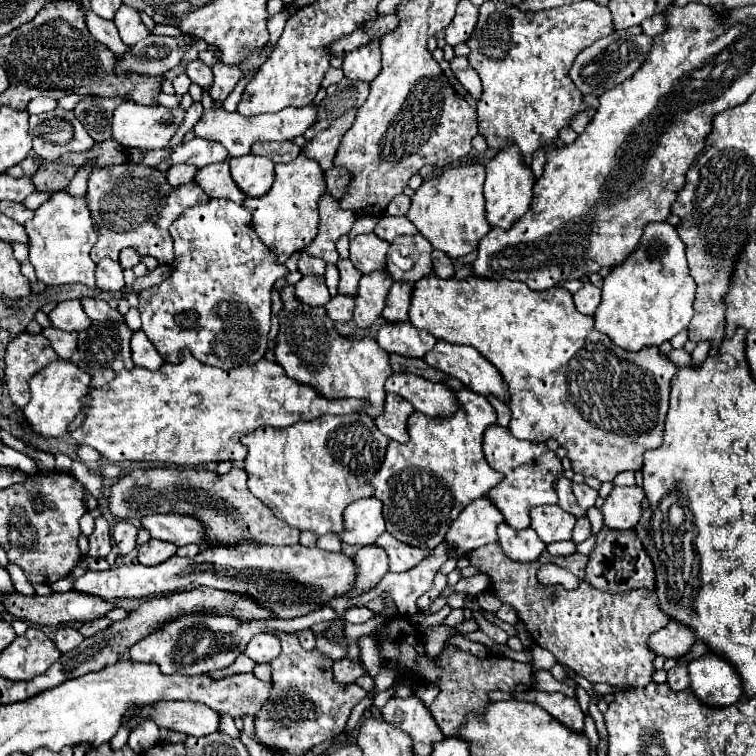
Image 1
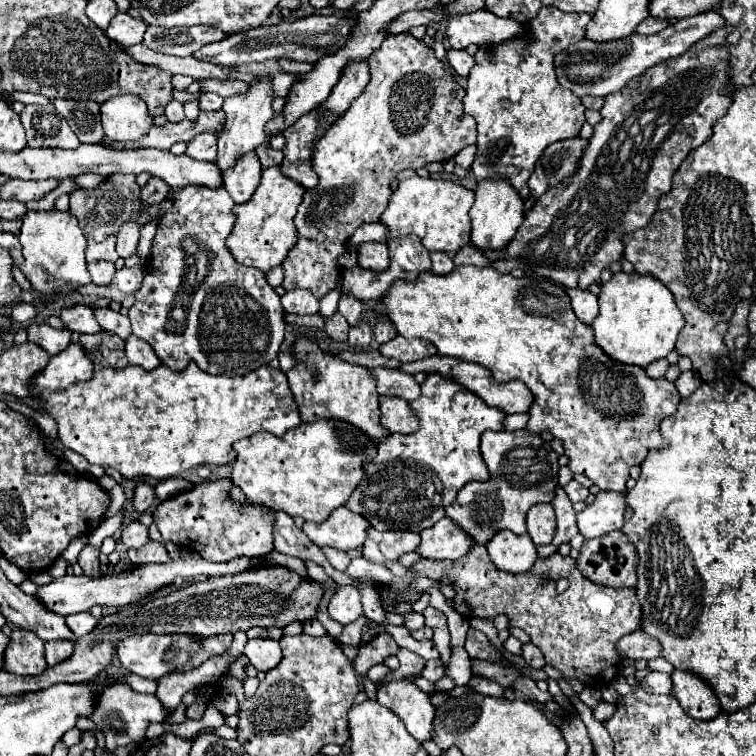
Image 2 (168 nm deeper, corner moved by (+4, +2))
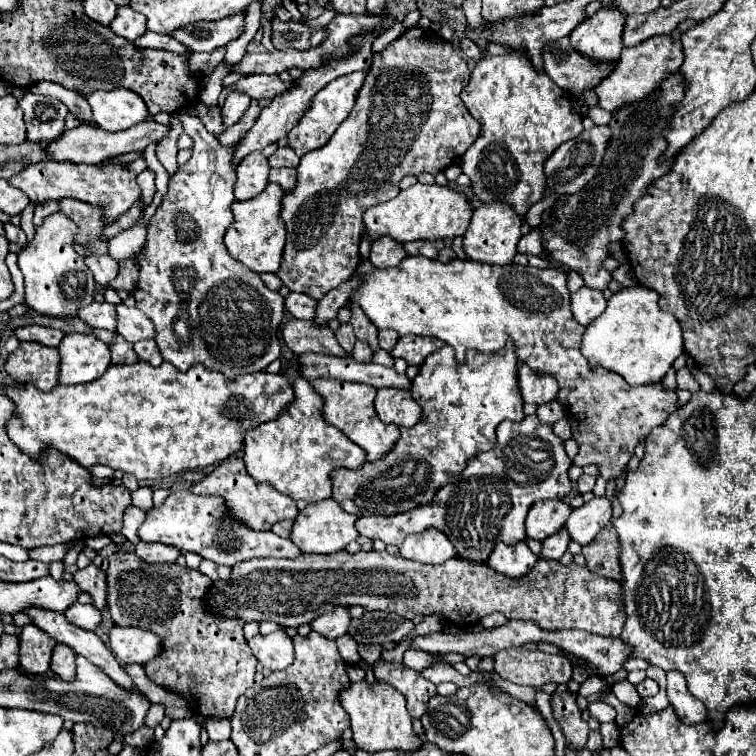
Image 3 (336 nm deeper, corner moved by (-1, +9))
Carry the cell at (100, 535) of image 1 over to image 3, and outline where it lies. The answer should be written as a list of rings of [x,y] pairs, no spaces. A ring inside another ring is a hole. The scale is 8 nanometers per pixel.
[[[89,564],[85,570],[75,572],[73,578],[75,578],[77,586],[91,596],[91,604],[97,610],[103,610],[107,604],[105,602],[105,572],[101,572],[97,566]]]

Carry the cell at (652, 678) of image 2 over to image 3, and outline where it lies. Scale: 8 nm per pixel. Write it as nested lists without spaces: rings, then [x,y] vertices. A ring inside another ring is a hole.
[[[645,678],[641,684],[637,684],[637,692],[641,698],[647,698],[647,696],[655,696],[659,692],[659,684],[651,678]]]

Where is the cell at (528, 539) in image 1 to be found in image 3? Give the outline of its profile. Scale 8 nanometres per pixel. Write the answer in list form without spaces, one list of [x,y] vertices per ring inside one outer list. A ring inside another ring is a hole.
[[[525,542],[513,546],[497,544],[489,556],[489,566],[507,578],[523,578],[535,566],[537,556],[527,548]]]

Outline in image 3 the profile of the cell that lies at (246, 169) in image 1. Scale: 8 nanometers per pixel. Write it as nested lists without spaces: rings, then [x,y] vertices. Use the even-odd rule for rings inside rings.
[[[253,152],[241,160],[237,166],[237,182],[235,182],[235,200],[255,198],[267,184],[269,164],[261,152]]]

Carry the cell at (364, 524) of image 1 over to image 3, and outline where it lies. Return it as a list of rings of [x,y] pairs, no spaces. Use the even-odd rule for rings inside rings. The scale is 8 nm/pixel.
[[[323,500],[323,502],[315,502],[315,504],[307,504],[293,528],[291,528],[291,542],[295,542],[295,546],[301,550],[301,552],[309,552],[309,554],[333,554],[333,552],[339,552],[343,550],[349,542],[357,540],[359,532],[355,528],[355,520],[357,516],[353,514],[347,514],[343,512],[343,508],[335,502],[335,500]]]

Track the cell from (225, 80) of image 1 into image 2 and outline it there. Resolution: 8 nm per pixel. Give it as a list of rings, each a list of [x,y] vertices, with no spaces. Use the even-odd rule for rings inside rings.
[[[204,93],[200,95],[200,109],[202,111],[216,111],[222,107],[222,97],[214,95],[214,93]]]

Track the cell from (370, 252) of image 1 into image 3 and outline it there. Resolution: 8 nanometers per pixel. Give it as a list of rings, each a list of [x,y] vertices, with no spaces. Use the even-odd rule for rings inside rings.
[[[383,236],[383,238],[379,238],[379,240],[373,242],[369,260],[377,268],[391,268],[391,266],[397,266],[405,256],[407,256],[407,252],[403,250],[403,244],[395,242],[393,238]]]

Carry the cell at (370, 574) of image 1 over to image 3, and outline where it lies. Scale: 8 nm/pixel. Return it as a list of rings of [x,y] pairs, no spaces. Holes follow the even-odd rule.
[[[337,606],[333,612],[323,614],[315,622],[311,622],[311,630],[323,634],[325,638],[335,640],[335,638],[339,638],[339,636],[343,636],[347,632],[349,622],[351,622],[351,616],[349,616],[347,608]]]

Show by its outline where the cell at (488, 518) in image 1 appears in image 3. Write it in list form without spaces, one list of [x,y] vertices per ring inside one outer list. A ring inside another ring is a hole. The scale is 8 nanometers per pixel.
[[[427,528],[425,532],[411,534],[399,546],[399,556],[407,560],[415,560],[421,564],[443,564],[455,556],[455,548],[449,538],[435,528]]]

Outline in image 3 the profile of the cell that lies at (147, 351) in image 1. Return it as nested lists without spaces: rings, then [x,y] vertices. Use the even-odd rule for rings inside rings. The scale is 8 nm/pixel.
[[[141,340],[141,342],[137,342],[133,348],[135,348],[137,356],[139,356],[143,362],[149,362],[151,366],[159,366],[159,364],[163,362],[163,358],[161,358],[161,354],[159,354],[159,350],[157,350],[155,340]]]

